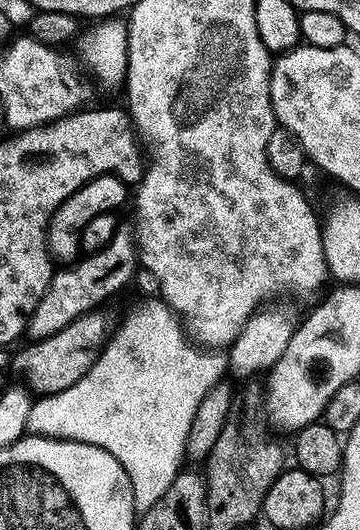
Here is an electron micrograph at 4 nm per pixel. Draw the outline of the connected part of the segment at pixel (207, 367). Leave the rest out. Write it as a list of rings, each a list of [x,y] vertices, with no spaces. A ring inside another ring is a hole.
[[[155,298],[142,300],[137,307],[129,309],[128,316],[121,323],[119,320],[118,326],[113,330],[111,339],[104,345],[104,352],[100,354],[98,361],[94,361],[94,365],[88,370],[86,377],[82,377],[82,381],[74,381],[74,385],[70,385],[70,389],[62,389],[62,393],[37,398],[33,402],[27,425],[27,430],[33,435],[44,435],[48,439],[69,439],[75,443],[89,443],[98,446],[99,449],[106,449],[106,453],[110,453],[110,457],[116,457],[125,467],[125,471],[130,477],[132,492],[136,498],[136,509],[140,513],[149,511],[154,505],[154,501],[158,501],[158,497],[162,497],[162,493],[166,493],[166,489],[170,489],[174,477],[180,474],[182,464],[185,462],[186,437],[190,433],[190,421],[194,421],[194,413],[198,410],[198,401],[202,401],[202,397],[206,397],[208,390],[214,384],[221,382],[228,371],[227,354],[216,349],[205,349],[193,342],[186,334],[176,312],[164,302],[163,298]]]

